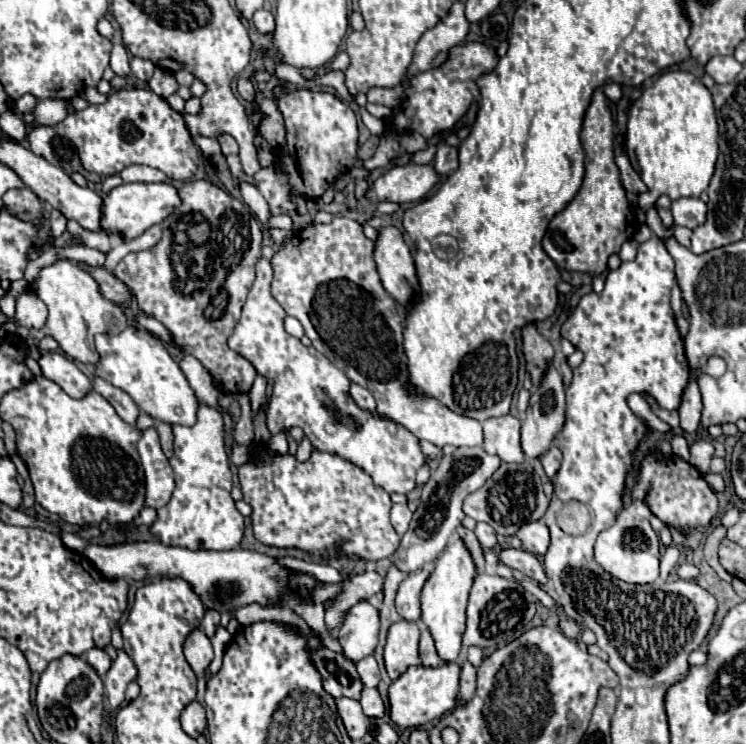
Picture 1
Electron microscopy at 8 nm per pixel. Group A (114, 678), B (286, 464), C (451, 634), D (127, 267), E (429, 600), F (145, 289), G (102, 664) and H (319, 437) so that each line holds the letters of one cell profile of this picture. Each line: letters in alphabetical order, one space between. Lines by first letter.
A
B
C E
D F
G
H

